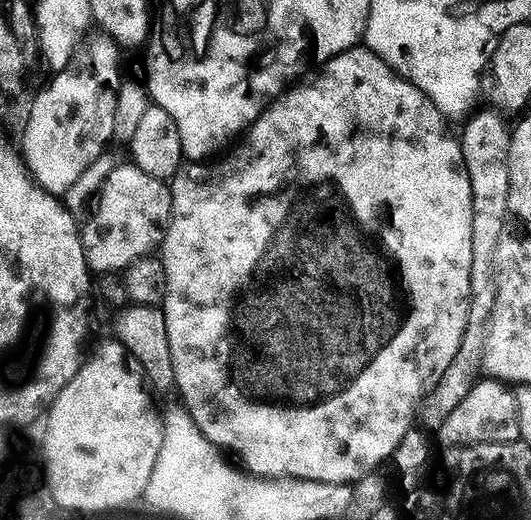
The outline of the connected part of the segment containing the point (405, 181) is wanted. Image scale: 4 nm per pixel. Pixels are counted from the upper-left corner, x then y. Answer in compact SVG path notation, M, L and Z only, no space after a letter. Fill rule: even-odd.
M359 45L344 54L339 54L336 58L331 58L311 76L305 77L299 84L293 85L287 92L281 94L268 107L267 112L254 123L252 129L247 131L243 141L231 153L224 156L229 158L221 157L215 163L217 166L213 170L208 164L188 164L175 178L171 179L172 225L164 236L162 247L162 261L166 268L166 300L162 309L166 320L166 336L170 338L170 356L174 360L176 390L178 395L180 394L178 398L193 418L194 424L201 430L202 436L221 452L227 452L233 459L240 458L239 465L249 475L260 480L297 478L302 481L349 485L359 482L367 474L379 471L414 428L430 387L441 374L446 372L446 368L454 364L456 358L461 357L463 350L460 349L463 348L464 337L468 334L468 317L474 313L470 292L470 282L474 272L474 192L468 170L464 167L464 153L460 147L460 138L452 135L448 131L448 126L450 126L449 119L444 117L444 113L439 111L414 83L408 82L402 75L391 70L377 54Z

